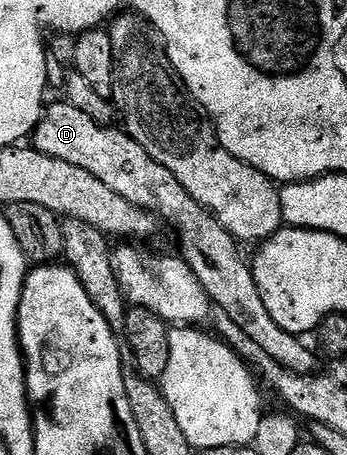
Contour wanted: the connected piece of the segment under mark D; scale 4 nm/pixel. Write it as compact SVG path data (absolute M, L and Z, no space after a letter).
M61 101L61 103L54 104L53 107L51 104L40 116L34 132L34 146L44 155L62 161L70 161L70 165L78 165L78 169L86 169L90 173L94 173L94 177L98 177L98 181L102 181L102 185L106 185L106 189L114 189L114 193L126 197L126 201L130 201L130 205L138 205L138 209L146 209L151 215L156 216L157 220L164 222L165 219L172 226L173 233L180 238L179 258L184 259L186 265L190 265L194 277L198 277L198 281L202 281L202 289L206 289L206 293L212 298L212 306L224 311L226 317L230 317L230 321L234 321L234 325L238 325L238 329L242 329L242 333L246 333L246 337L250 337L250 341L254 341L254 345L258 345L258 349L262 349L274 361L278 361L278 365L299 375L313 374L317 370L317 352L315 350L312 352L304 344L303 338L291 335L278 325L278 321L274 321L274 317L270 317L266 305L262 305L262 293L258 293L258 285L254 281L254 273L249 260L247 258L244 260L240 256L241 244L237 239L206 208L198 205L198 201L194 201L194 197L190 197L190 193L186 193L186 189L182 189L178 177L174 177L174 173L170 173L170 169L166 169L166 165L158 165L158 161L154 161L154 157L150 157L150 153L146 153L146 149L142 149L142 145L138 145L138 141L129 137L127 131L123 129L115 131L114 128L115 126L112 125L101 125L90 121L90 117L86 117L86 113L74 109L72 103Z

